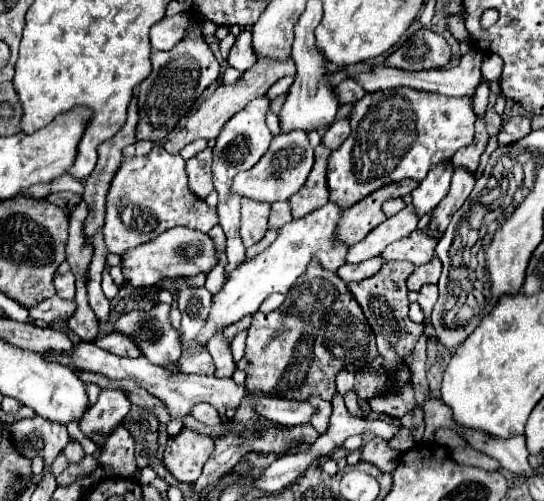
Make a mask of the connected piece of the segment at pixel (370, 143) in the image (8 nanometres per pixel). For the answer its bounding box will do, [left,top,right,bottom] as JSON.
[328,88,476,208]

